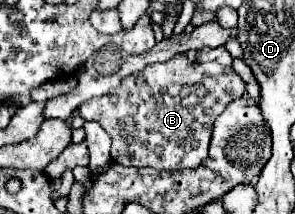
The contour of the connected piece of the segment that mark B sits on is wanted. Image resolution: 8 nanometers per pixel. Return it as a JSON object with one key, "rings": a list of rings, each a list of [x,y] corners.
{"rings":[[[179,54],[163,64],[145,66],[141,72],[125,78],[119,88],[79,106],[83,120],[99,122],[105,132],[113,138],[111,160],[123,166],[151,166],[155,170],[181,170],[197,168],[209,152],[211,130],[217,116],[225,106],[245,94],[245,82],[233,68],[221,66],[217,62],[189,62],[187,54]]]}

